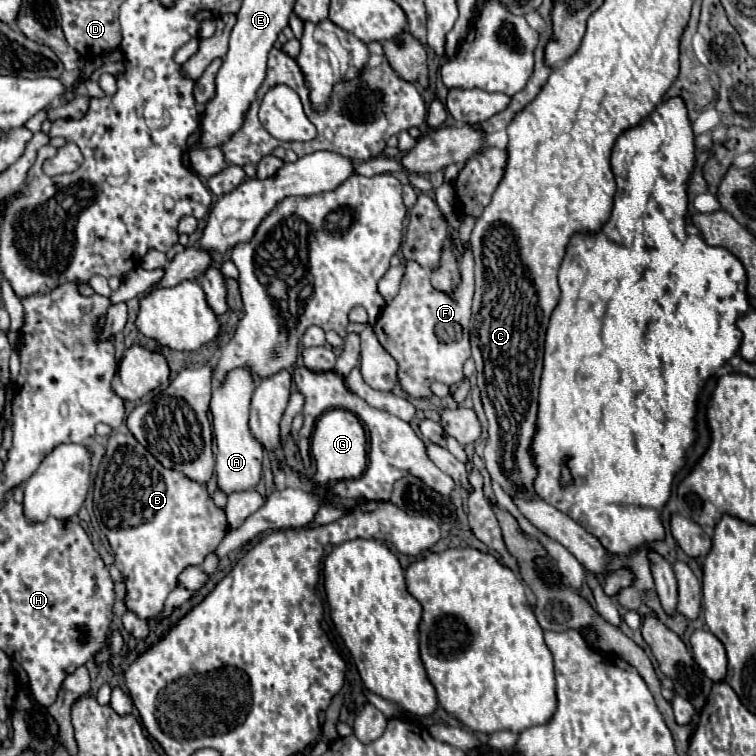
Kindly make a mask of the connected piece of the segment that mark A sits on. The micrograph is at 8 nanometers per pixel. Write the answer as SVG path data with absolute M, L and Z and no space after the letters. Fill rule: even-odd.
M234 369L228 373L226 381L214 389L210 411L214 415L214 437L216 437L216 479L218 489L226 495L232 495L236 491L250 491L258 485L260 473L262 473L262 457L264 451L250 437L248 429L248 413L250 413L250 399L254 393L254 377L246 373L246 369Z

